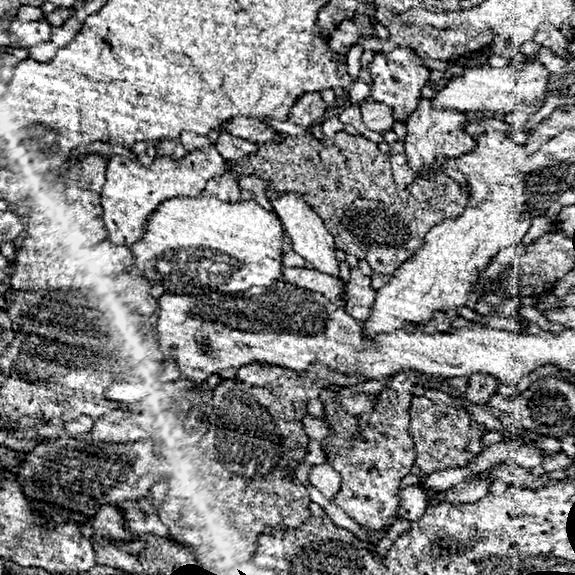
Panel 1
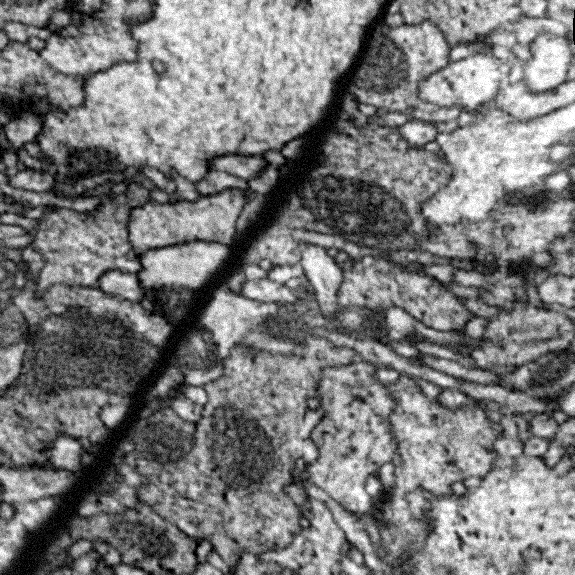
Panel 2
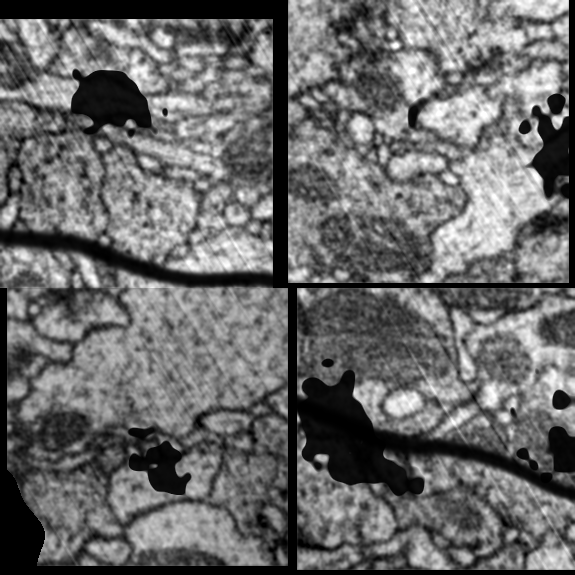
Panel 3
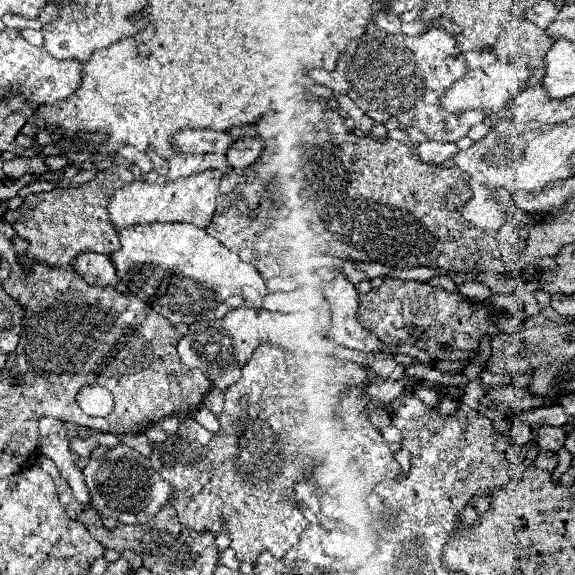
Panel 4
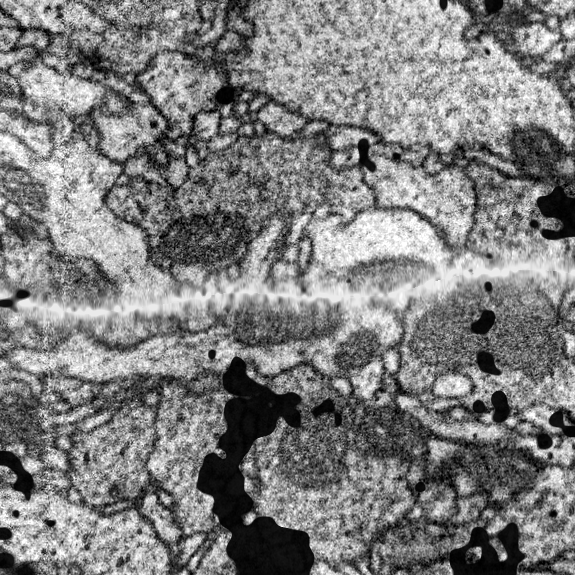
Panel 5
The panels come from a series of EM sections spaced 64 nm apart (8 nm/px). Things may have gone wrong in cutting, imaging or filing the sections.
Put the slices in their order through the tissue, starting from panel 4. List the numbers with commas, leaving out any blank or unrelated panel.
4, 2, 3, 5, 1

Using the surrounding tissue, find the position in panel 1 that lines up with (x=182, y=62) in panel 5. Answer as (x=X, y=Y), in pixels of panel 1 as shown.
(x=395, y=52)

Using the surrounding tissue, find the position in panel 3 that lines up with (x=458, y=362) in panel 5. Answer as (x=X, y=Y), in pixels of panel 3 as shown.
(x=401, y=376)

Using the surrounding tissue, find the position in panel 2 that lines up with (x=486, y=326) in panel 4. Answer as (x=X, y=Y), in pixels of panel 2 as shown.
(x=473, y=312)

